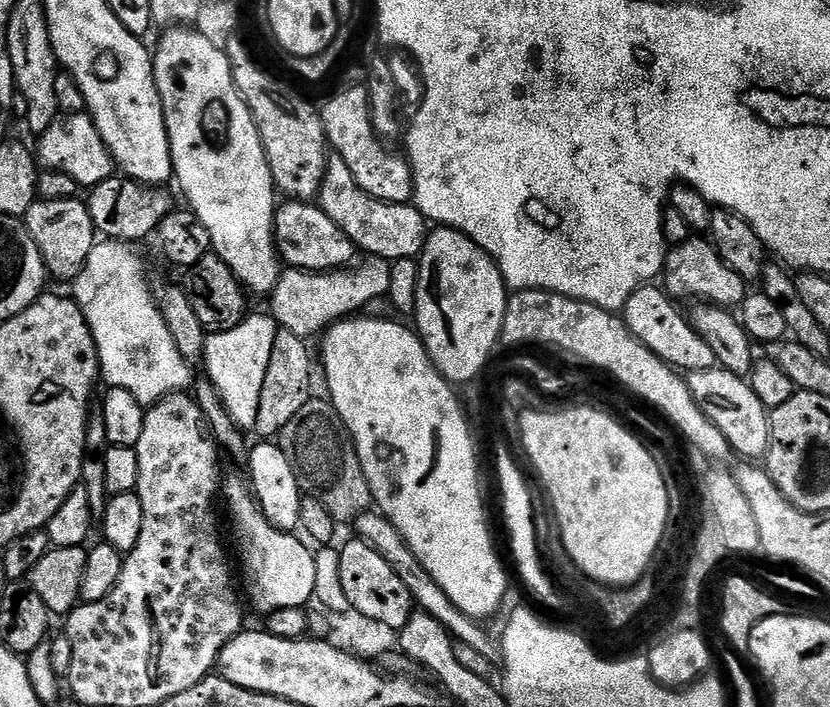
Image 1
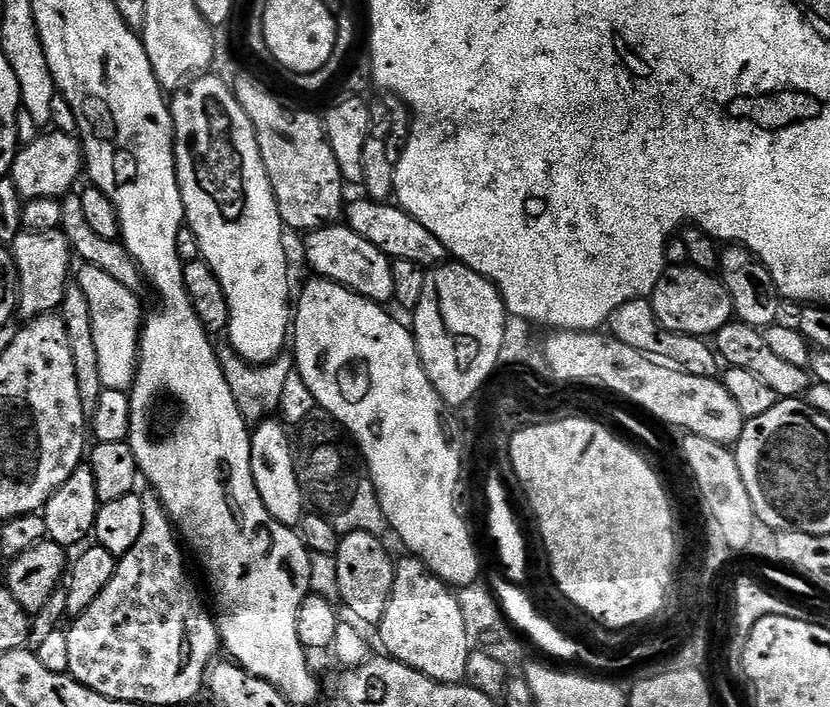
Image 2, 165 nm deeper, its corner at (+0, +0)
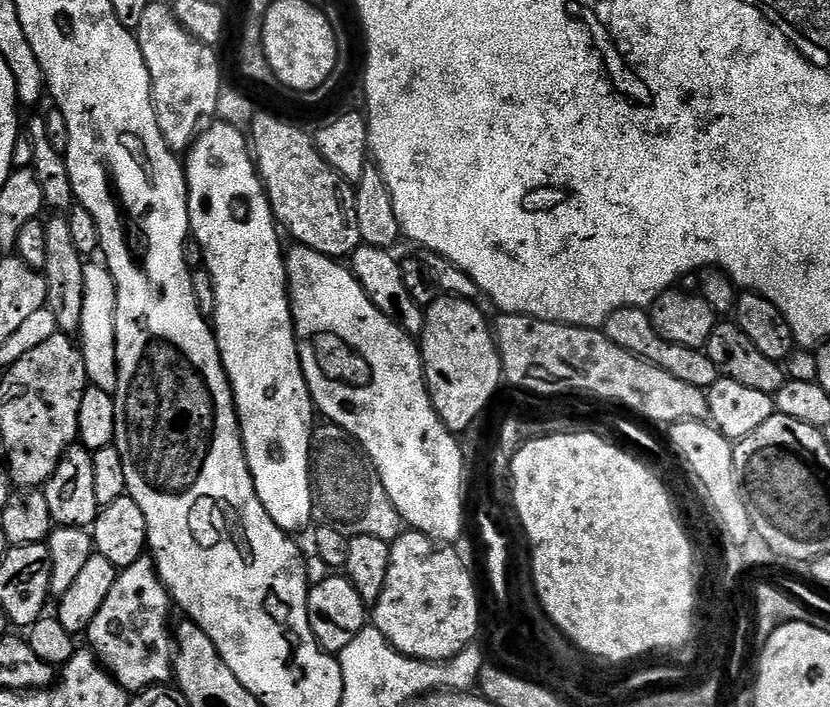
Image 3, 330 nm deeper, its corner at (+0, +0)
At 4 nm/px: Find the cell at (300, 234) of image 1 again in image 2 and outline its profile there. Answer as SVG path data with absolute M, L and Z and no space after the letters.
M337 222L329 224L326 228L315 228L303 237L304 256L313 268L317 277L333 280L351 292L374 300L377 304L387 305L387 300L394 297L394 270L392 260L386 255L384 249L374 246L374 242L366 242L362 234L354 229Z

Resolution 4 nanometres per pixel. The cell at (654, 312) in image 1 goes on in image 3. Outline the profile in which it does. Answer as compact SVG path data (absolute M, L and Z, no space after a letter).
M625 306L614 310L614 314L605 318L602 331L606 338L610 338L610 342L614 342L614 346L622 346L622 350L626 350L642 360L648 360L654 366L666 370L666 374L674 374L674 378L687 382L689 386L698 386L706 390L710 386L714 386L714 382L721 377L714 362L710 362L707 351L675 344L662 338L662 334L658 334L658 330L654 330L651 315L643 307Z

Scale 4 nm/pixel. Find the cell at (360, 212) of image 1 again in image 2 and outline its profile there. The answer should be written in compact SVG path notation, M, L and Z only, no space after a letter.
M361 198L347 205L347 227L354 229L366 242L374 242L374 246L384 249L386 255L392 260L409 260L425 266L443 264L449 259L448 246L443 244L418 218L414 218L409 212L392 202L381 202Z

